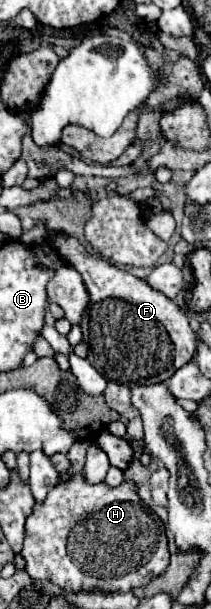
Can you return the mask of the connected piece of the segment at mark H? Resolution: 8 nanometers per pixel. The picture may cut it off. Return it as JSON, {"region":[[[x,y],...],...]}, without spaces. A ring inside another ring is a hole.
{"region":[[[83,475],[57,483],[43,503],[35,503],[33,515],[29,515],[25,523],[25,543],[21,555],[27,563],[25,571],[29,577],[55,583],[69,593],[131,591],[135,587],[145,587],[149,579],[163,575],[169,565],[165,527],[161,519],[139,499],[135,485],[127,481],[119,487],[109,487],[105,483],[91,485]]]}

